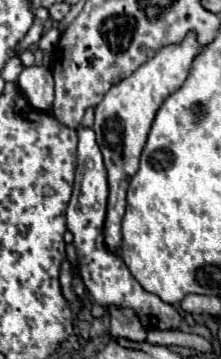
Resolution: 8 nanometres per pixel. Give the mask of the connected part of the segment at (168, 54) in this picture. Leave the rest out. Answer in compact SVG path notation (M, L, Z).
M187 36L181 44L161 48L161 52L153 56L153 60L147 60L137 72L115 84L95 108L93 130L97 134L97 144L101 148L105 168L109 174L109 204L107 204L107 222L105 222L105 244L109 250L121 248L121 220L125 216L127 186L131 176L139 168L139 156L145 146L155 112L163 104L163 100L185 82L197 52L199 46L195 36Z

